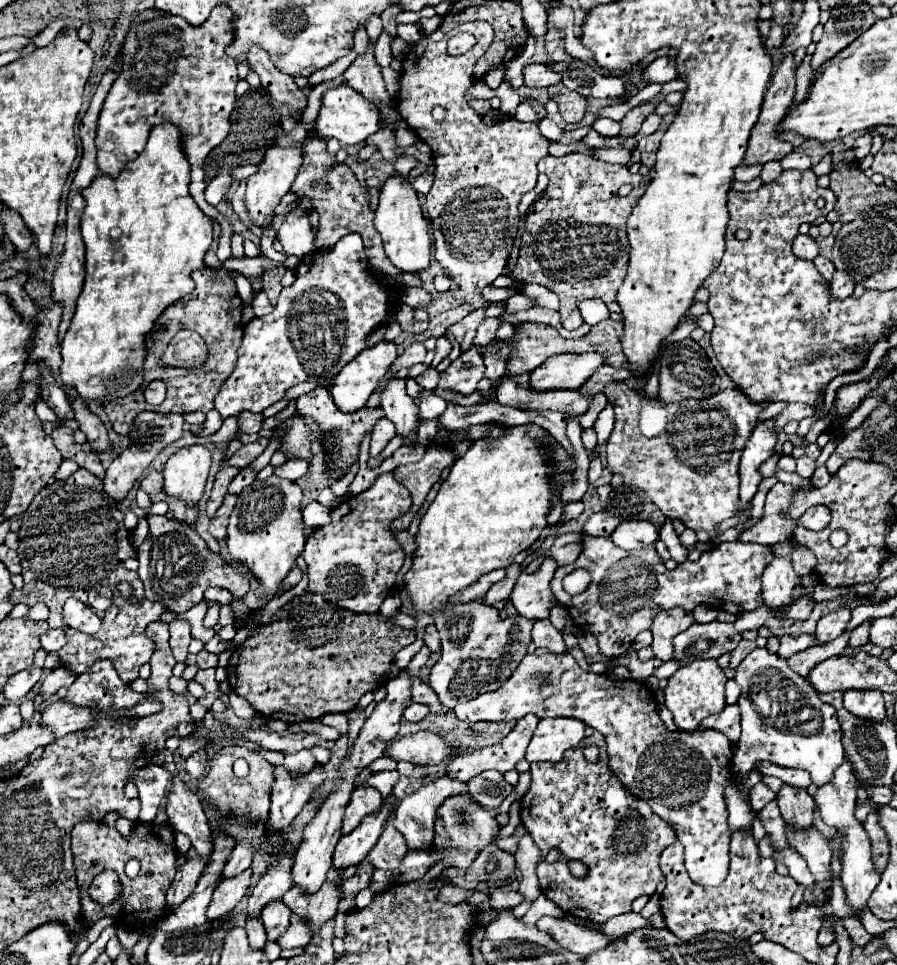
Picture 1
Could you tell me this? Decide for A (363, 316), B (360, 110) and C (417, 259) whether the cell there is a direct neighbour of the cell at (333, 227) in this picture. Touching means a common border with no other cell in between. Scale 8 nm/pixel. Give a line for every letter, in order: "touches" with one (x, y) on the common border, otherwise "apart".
A: touches (364, 251)
B: touches (320, 137)
C: touches (383, 245)

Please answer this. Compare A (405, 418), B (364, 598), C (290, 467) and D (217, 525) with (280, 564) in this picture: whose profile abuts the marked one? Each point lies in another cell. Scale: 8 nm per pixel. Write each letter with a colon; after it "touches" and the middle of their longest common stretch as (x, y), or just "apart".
A: apart
B: touches (303, 547)
C: touches (284, 478)
D: touches (229, 516)

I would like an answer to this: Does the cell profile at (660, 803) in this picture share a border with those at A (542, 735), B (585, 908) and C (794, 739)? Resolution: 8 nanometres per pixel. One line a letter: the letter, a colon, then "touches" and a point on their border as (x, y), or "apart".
A: touches (566, 716)
B: touches (629, 790)
C: touches (730, 766)

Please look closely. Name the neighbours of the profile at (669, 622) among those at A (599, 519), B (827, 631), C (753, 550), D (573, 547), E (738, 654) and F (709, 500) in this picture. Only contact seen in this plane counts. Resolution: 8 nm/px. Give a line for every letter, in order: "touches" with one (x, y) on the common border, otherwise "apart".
A: apart
B: apart
C: touches (666, 610)
D: apart
E: apart
F: apart

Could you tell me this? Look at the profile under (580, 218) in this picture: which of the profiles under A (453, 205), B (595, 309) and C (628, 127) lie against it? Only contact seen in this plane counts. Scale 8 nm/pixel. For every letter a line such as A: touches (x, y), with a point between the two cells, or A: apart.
A: touches (539, 161)
B: touches (587, 299)
C: apart

